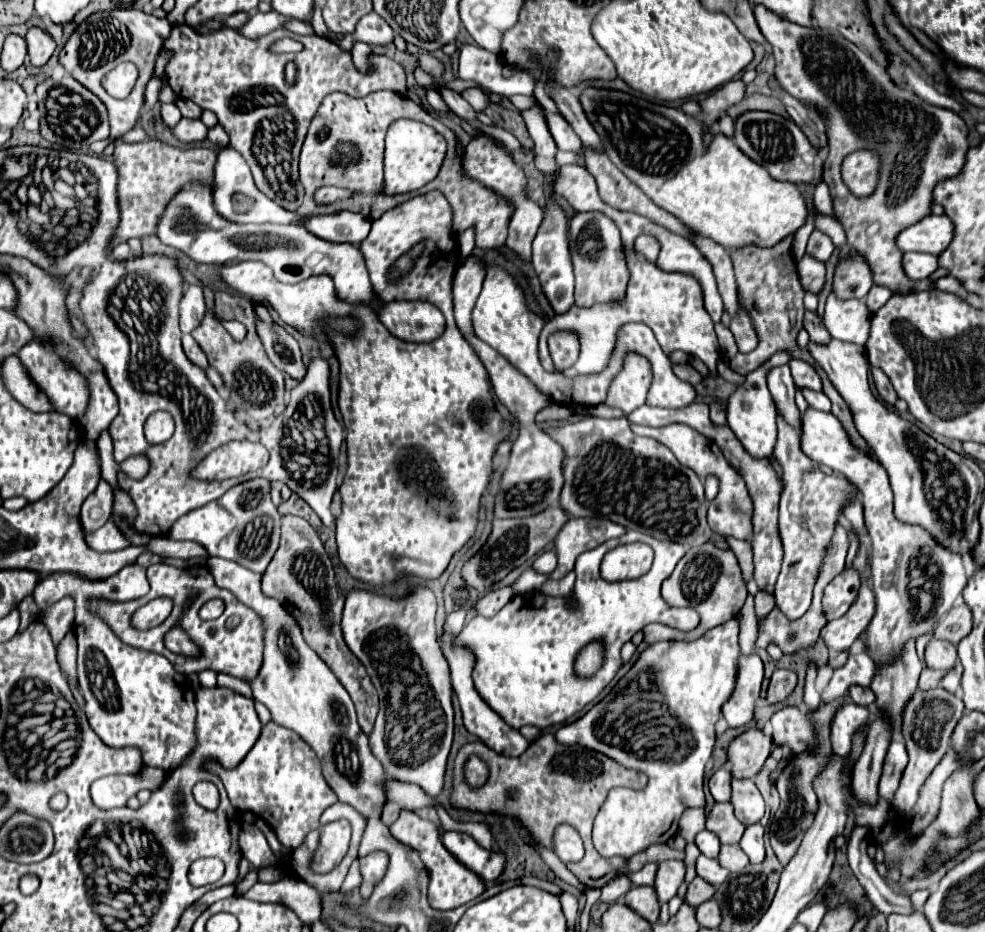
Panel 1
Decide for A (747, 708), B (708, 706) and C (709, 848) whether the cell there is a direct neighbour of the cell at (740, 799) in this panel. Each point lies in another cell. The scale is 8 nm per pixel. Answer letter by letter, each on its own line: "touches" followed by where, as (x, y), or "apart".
A: apart
B: apart
C: apart

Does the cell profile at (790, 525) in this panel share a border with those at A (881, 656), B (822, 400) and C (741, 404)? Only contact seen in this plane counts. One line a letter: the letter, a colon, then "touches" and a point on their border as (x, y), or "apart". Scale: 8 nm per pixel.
A: touches (805, 452)
B: apart
C: touches (777, 435)

